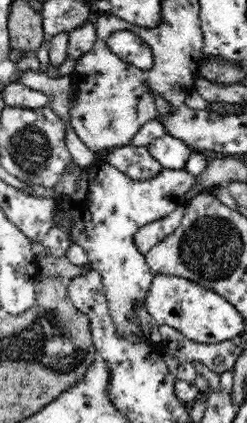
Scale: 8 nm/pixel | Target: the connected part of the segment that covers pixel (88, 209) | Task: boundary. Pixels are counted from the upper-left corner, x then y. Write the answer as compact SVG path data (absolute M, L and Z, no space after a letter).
M98 157L92 166L82 170L74 194L57 198L57 219L59 223L68 223L69 239L85 251L89 270L101 280L117 336L122 340L145 340L138 307L145 305L155 278L146 255L137 250L136 234L151 221L174 212L196 183L197 177L190 172L170 169L161 170L151 180L133 180Z

